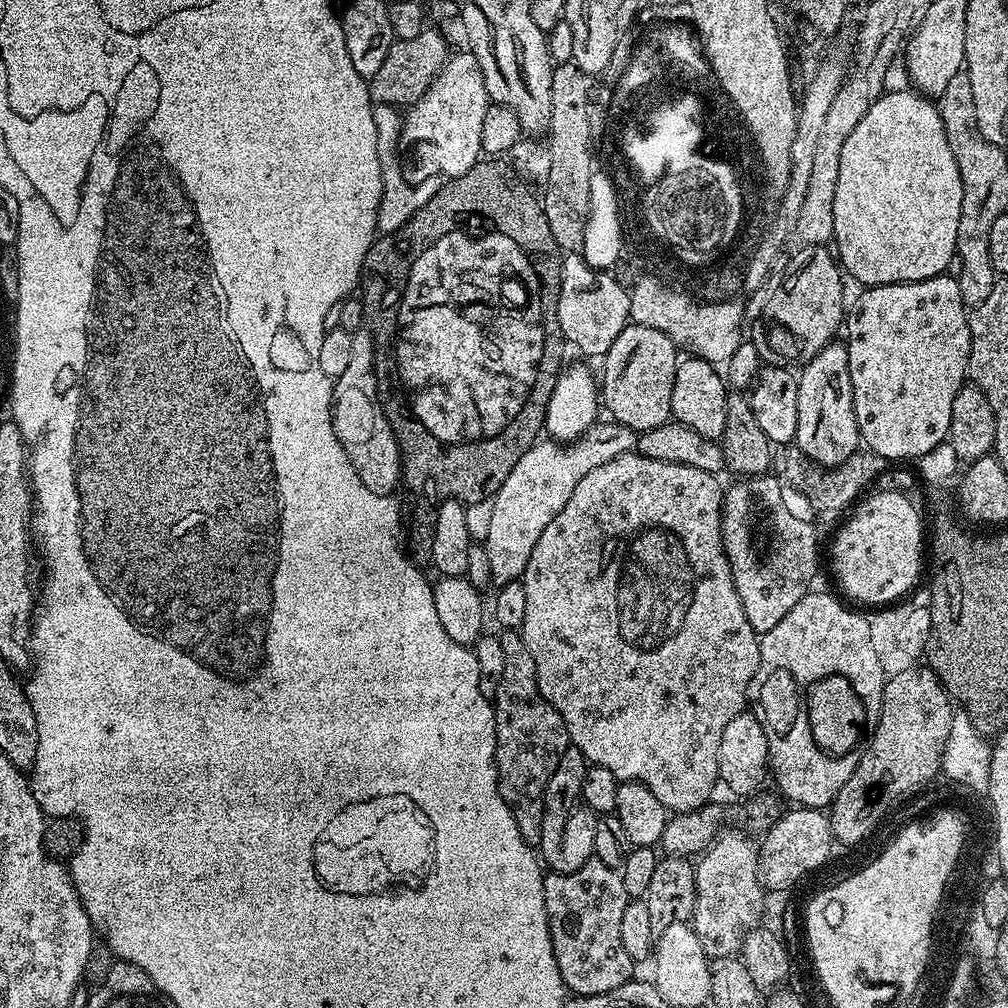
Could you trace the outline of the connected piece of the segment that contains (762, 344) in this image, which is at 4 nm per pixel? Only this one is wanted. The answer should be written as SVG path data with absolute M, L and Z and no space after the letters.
M825 245L800 246L793 254L792 261L785 266L784 277L768 300L768 312L776 319L777 326L785 332L785 336L780 336L777 340L755 341L760 359L765 365L773 364L787 369L803 366L815 358L827 344L837 339L836 331L839 328L841 331L846 320L843 279L845 277L837 257Z

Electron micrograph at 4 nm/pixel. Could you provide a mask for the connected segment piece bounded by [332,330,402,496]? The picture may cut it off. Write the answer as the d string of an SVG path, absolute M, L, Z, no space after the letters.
M367 330L352 332L352 355L347 369L332 385L332 425L350 466L362 478L374 494L392 496L395 488L402 484L400 475L400 447L380 405L376 389L376 351L372 345L372 334Z

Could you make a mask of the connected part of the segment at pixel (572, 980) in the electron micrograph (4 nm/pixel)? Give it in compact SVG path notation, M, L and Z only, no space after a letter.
M593 858L573 872L549 871L544 893L554 958L569 993L606 994L633 979L634 962L622 947L622 913L630 897L617 869Z

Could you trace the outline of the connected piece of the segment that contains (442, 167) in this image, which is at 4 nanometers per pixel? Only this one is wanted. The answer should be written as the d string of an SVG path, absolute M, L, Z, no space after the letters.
M470 50L463 51L451 55L423 97L405 111L401 123L401 143L420 148L428 156L428 172L432 176L461 176L479 163L482 156L482 121L490 101L478 60Z

